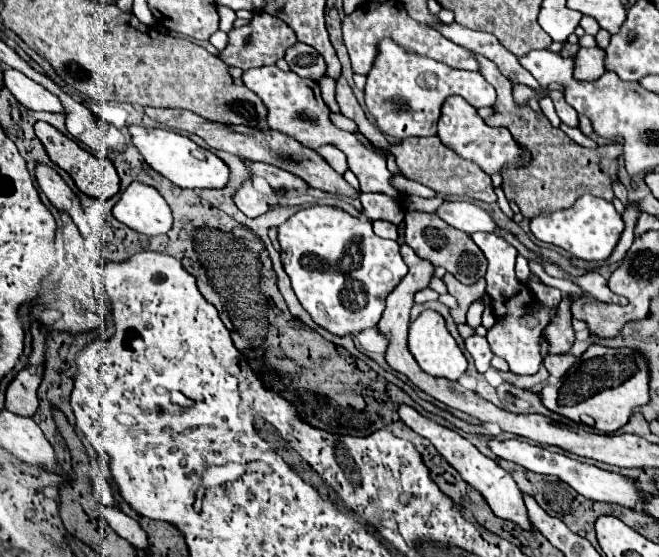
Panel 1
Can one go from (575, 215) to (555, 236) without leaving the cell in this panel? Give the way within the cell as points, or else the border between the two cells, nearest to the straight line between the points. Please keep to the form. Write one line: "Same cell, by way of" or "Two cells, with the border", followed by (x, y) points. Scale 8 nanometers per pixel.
Same cell, by way of (569, 228)

